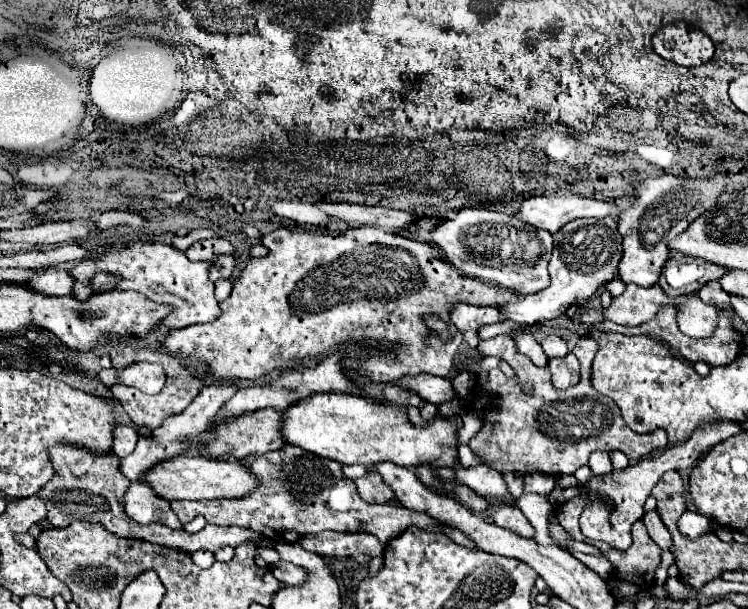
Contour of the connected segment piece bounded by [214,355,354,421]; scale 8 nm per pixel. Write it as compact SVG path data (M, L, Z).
M330 355L326 357L322 363L318 363L318 367L314 369L296 369L296 371L286 371L284 375L280 375L276 381L264 385L264 387L246 387L246 389L238 389L238 393L224 403L224 407L220 409L220 415L216 415L214 421L220 421L224 417L232 417L232 415L240 415L240 413L250 413L256 409L264 409L264 407L274 407L274 409L284 409L304 397L310 397L312 393L330 393L330 391L342 391L342 393L354 393L354 385L342 375L342 365L340 365L340 357L338 355Z

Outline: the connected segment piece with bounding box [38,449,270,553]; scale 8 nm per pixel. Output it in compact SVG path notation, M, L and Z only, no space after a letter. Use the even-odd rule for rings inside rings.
M52 449L52 465L56 465L56 477L40 489L40 497L48 501L48 521L54 527L68 527L74 521L92 521L92 523L102 523L104 527L110 529L110 533L116 533L118 537L128 537L128 539L138 539L138 541L148 541L164 547L172 547L178 551L194 553L198 549L206 551L218 551L226 545L238 547L242 543L270 543L264 539L260 533L250 531L250 529L240 529L240 527L216 527L216 525L206 525L200 533L186 533L184 529L170 529L160 523L150 523L150 525L140 525L132 521L124 513L124 493L130 485L128 479L124 479L122 473L118 473L116 455L108 457L86 457L86 453L80 453L78 449Z

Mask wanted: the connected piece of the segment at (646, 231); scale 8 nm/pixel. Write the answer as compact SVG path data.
M662 175L656 179L644 179L636 185L638 197L632 207L620 213L618 231L624 241L624 255L618 265L620 279L628 283L636 283L640 287L652 287L658 283L660 269L670 257L668 241L682 233L700 213L710 209L716 203L716 197L722 191L722 175L714 179L678 179L674 175Z

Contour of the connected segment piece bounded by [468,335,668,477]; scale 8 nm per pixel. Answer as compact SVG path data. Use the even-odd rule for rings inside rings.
M496 335L488 341L480 341L478 351L484 351L484 355L504 357L504 361L516 371L520 383L534 385L534 395L528 397L520 391L520 385L506 379L500 369L490 369L486 375L486 385L476 387L474 391L474 409L482 415L496 403L498 419L492 425L488 419L482 417L484 425L480 433L470 439L468 447L472 449L472 453L480 455L482 463L500 473L528 475L538 471L556 477L556 473L574 473L578 467L588 465L588 457L594 451L620 449L630 457L630 461L638 461L654 449L664 449L668 445L666 433L662 429L646 435L634 433L620 417L620 409L616 407L616 403L610 403L608 397L592 389L590 367L598 351L598 341L594 341L592 337L582 337L572 350L580 362L582 377L578 385L566 391L554 389L548 379L548 369L540 369L528 357L520 355L510 335Z

